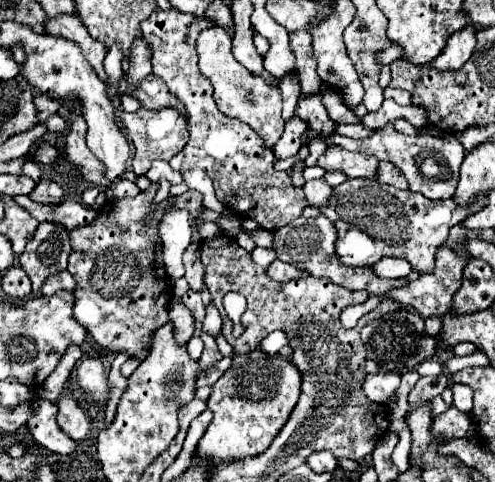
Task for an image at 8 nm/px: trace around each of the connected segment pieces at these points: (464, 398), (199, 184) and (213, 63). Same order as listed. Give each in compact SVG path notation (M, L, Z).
M452 385L454 407L460 411L472 411L472 391L466 385Z
M190 169L186 173L182 173L184 177L184 183L188 185L188 189L194 189L194 191L200 191L204 195L204 205L208 209L214 209L216 213L230 213L230 209L222 207L222 203L216 199L214 195L214 187L212 187L212 179L208 177L206 171L202 169Z
M204 29L198 37L198 55L200 71L206 75L214 87L214 101L224 115L236 117L250 125L266 145L274 147L282 135L282 95L280 89L266 85L264 79L252 75L244 65L240 65L232 55L232 39L226 29Z

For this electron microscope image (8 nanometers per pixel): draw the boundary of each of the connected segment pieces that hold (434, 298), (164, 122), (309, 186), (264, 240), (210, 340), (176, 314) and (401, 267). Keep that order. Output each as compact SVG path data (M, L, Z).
M442 245L438 251L436 251L436 267L432 273L426 273L426 275L420 275L416 281L412 281L410 285L404 285L402 289L392 289L388 293L388 297L396 299L398 303L402 303L404 307L414 307L422 317L442 317L450 311L452 307L452 301L454 301L454 295L456 291L460 289L462 285L462 269L468 265L468 257L458 257L450 247Z
M140 107L136 112L122 113L120 115L120 125L122 125L122 129L126 131L128 139L130 139L134 149L136 149L134 159L132 159L132 171L138 177L144 175L150 169L152 161L156 161L156 159L170 161L188 143L188 123L186 123L186 117L178 109L148 111L148 109Z
M314 179L314 181L306 181L304 191L306 191L306 199L308 199L308 203L320 207L320 205L324 205L326 199L330 197L332 187L330 187L324 179Z
M258 229L258 231L248 233L248 235L254 239L254 243L256 243L258 247L264 247L264 249L274 249L274 233L266 233L266 231Z
M202 333L202 335L200 335L200 339L204 341L204 353L202 353L202 357L200 357L200 369L202 369L202 371L208 371L216 361L220 361L220 359L222 359L222 353L218 351L216 341L214 341L214 337L212 337L212 335Z
M174 301L170 305L170 321L174 323L174 333L178 341L188 343L194 333L194 317L182 301Z
M382 257L374 267L374 273L382 279L398 279L398 277L406 277L412 267L406 259L398 259L398 257Z

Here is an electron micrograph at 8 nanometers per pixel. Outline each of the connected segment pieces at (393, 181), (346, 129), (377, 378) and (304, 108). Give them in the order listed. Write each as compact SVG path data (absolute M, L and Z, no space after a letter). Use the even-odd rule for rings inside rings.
M380 161L380 169L378 169L378 181L382 181L382 184L393 185L398 189L408 189L408 181L406 177L402 175L402 171L398 171L394 165L386 163L386 161Z
M360 123L356 125L336 125L336 133L344 135L344 137L352 137L352 139L366 139L372 131L364 129Z
M376 373L376 375L366 375L364 381L364 393L376 403L384 403L400 385L400 375L398 373Z
M322 93L312 95L300 95L296 105L296 115L304 121L308 121L310 129L318 129L318 133L334 133L334 123L326 113L326 107L322 105Z

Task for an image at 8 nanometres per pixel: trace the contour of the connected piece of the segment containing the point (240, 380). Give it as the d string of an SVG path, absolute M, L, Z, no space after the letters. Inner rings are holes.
M260 349L234 355L232 361L232 369L212 385L208 409L214 413L214 421L198 441L196 453L200 459L234 461L264 453L286 425L300 397L302 375L298 375L298 369L290 361L266 355Z

